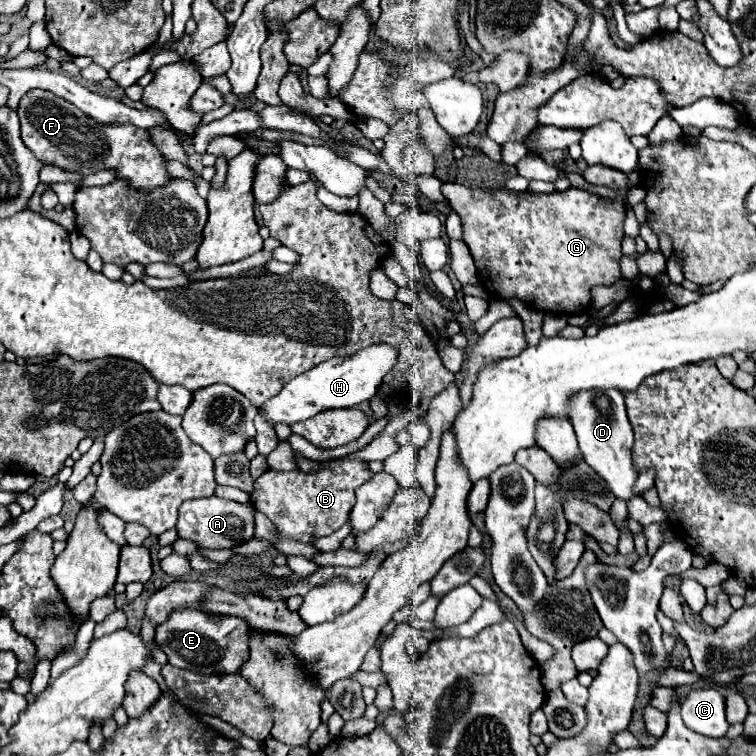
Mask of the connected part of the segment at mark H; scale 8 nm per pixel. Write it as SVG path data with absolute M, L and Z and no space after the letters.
M387 344L379 346L369 346L363 352L357 352L351 358L331 358L325 360L323 364L311 368L309 372L303 372L289 380L283 390L267 400L259 410L265 414L267 422L277 426L277 424L295 424L303 422L323 410L331 408L353 408L365 400L371 400L381 386L383 376L395 366L397 352L395 348L389 348Z

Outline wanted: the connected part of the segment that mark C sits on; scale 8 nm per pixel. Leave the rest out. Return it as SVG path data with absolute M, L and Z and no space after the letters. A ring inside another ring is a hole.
M697 688L681 704L681 716L687 728L709 738L723 738L729 724L725 720L725 698L715 688Z

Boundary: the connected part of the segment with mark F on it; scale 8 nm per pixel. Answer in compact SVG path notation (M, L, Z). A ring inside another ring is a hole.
M47 90L27 92L21 98L17 114L21 120L21 140L43 164L51 164L67 172L79 172L83 176L99 170L115 170L119 180L127 180L131 188L141 192L163 188L173 180L165 166L167 160L151 142L149 130L135 128L133 124L101 124L91 120L71 102Z

